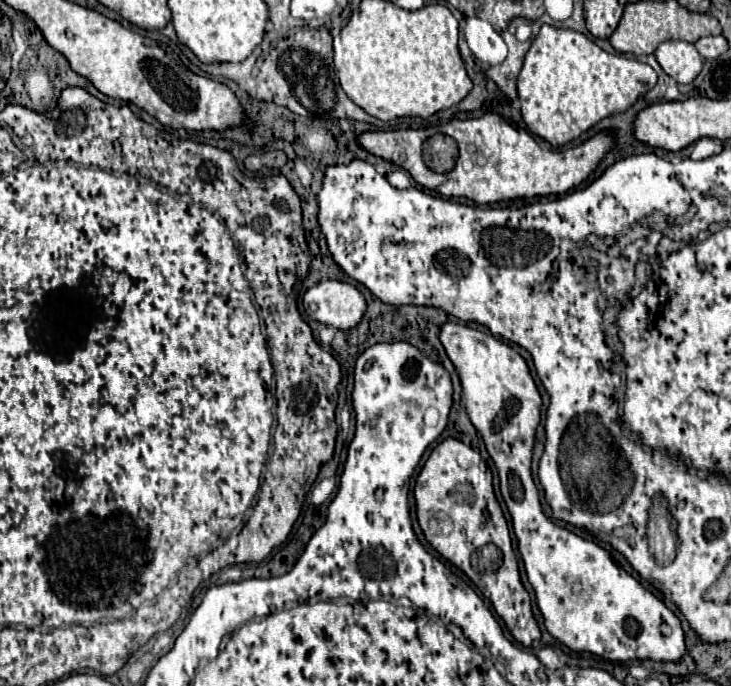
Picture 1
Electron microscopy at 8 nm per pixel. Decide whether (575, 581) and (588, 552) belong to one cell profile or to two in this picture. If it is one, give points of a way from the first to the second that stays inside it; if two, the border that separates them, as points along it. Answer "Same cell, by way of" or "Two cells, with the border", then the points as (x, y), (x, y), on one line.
Same cell, by way of (576, 560)

